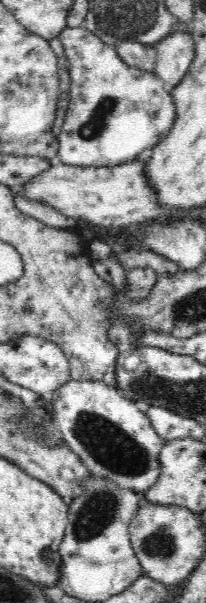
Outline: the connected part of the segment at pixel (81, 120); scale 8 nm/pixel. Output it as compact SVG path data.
M83 25L63 29L58 35L70 65L71 99L58 136L57 156L61 164L82 165L84 168L115 166L144 157L148 151L167 137L176 118L172 95L154 72L128 66L114 46L103 43Z

